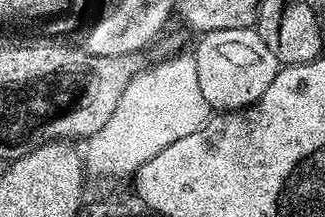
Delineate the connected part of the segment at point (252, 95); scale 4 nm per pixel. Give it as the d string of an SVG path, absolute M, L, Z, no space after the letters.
M253 28L234 30L212 30L201 37L198 49L192 52L196 62L196 78L200 78L200 94L204 94L204 102L218 112L236 112L243 108L249 108L257 102L272 86L272 78L276 78L279 70L279 62L268 50L264 38Z

